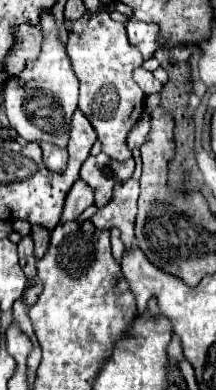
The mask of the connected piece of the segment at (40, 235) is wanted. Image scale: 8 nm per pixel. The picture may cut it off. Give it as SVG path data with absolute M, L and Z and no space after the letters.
M34 225L34 227L32 227L32 239L34 239L34 245L36 245L34 253L36 253L38 259L40 259L40 257L46 253L46 249L48 249L48 237L50 237L50 231L44 231L40 225Z

